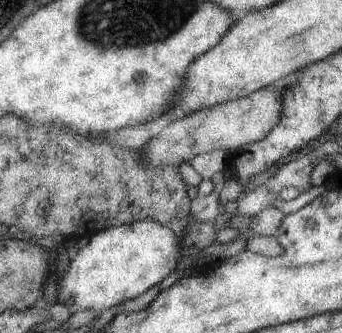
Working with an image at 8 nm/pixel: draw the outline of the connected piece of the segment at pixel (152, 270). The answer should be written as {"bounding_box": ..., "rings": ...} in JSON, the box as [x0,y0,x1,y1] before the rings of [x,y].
{"bounding_box":[56,220,181,314],"rings":[[[141,220],[97,231],[87,239],[87,243],[82,249],[78,249],[75,257],[69,260],[65,275],[59,279],[59,284],[56,286],[56,303],[67,307],[71,314],[82,309],[93,309],[100,313],[121,301],[126,302],[141,295],[141,292],[158,284],[175,270],[175,265],[181,257],[178,247],[179,240],[179,234],[173,234],[166,225],[161,225],[153,220]]]}

